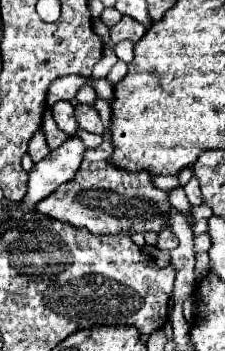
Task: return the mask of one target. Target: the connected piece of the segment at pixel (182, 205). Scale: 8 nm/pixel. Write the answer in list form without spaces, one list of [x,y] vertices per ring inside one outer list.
[[[178,187],[178,189],[174,189],[174,191],[168,191],[170,193],[170,203],[176,207],[176,211],[180,211],[182,215],[186,215],[186,219],[188,219],[188,223],[190,223],[190,227],[194,227],[194,219],[190,217],[190,213],[188,213],[188,209],[190,209],[190,203],[188,203],[188,199],[186,199],[186,193],[184,193],[184,189],[182,187]]]

